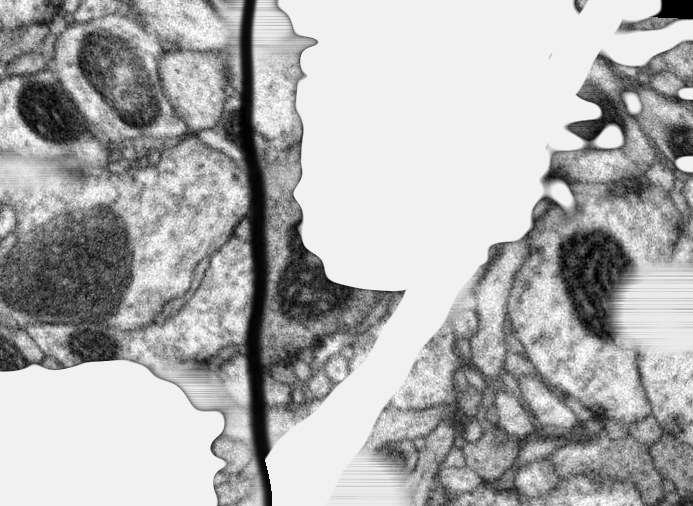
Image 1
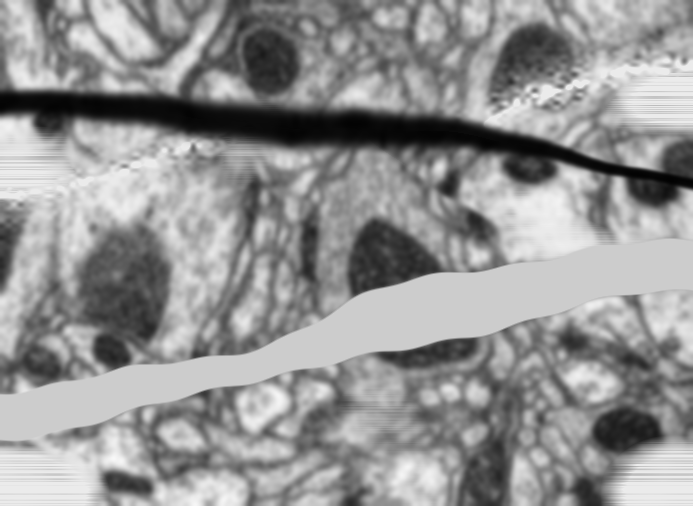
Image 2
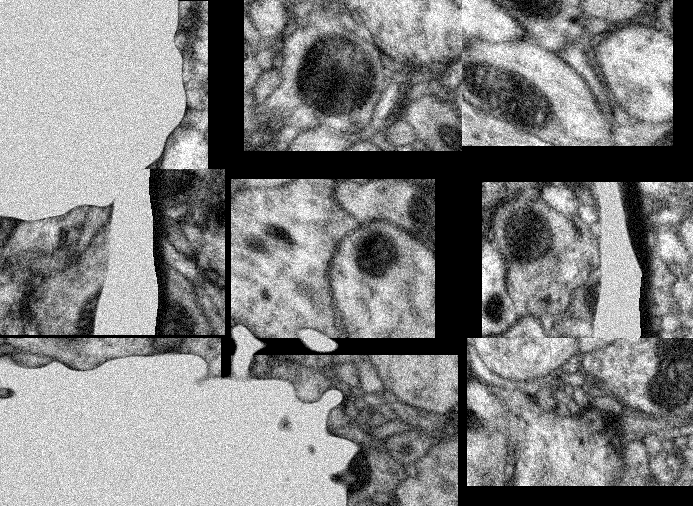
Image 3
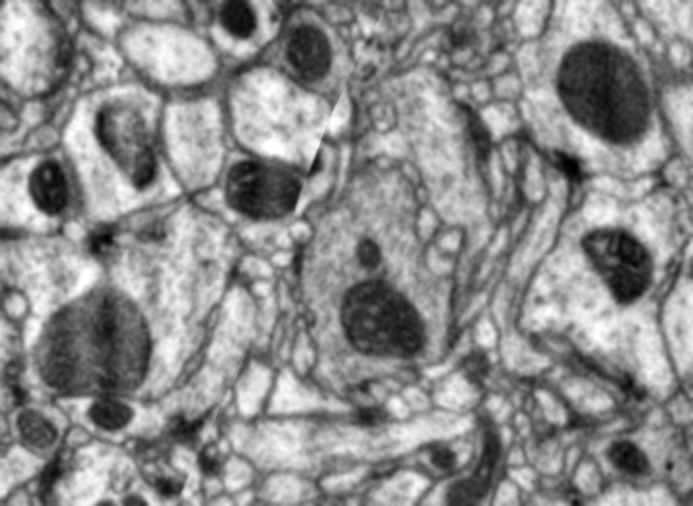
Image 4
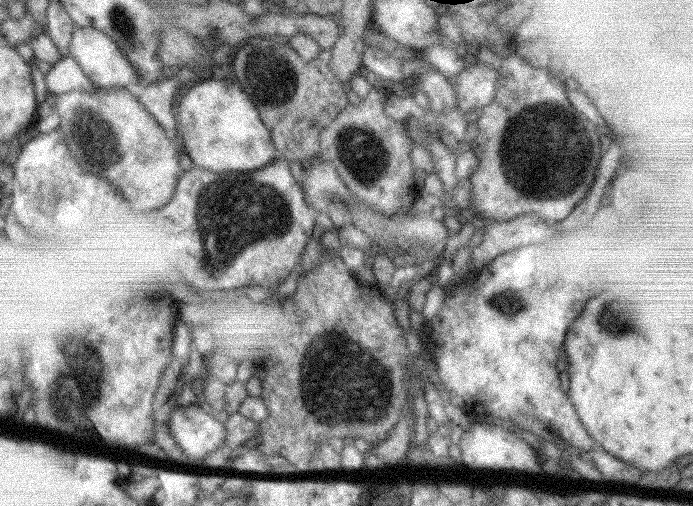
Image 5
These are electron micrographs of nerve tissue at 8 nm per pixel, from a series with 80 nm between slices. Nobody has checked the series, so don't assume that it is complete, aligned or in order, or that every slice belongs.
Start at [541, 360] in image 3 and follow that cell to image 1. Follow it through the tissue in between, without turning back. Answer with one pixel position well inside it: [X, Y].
[108, 69]

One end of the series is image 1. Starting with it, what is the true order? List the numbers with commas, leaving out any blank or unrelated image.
1, 4, 2, 5, 3

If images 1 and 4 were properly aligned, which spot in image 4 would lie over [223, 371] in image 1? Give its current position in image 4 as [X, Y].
[238, 386]

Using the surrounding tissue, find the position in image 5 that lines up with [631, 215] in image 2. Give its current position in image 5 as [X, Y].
[597, 351]

